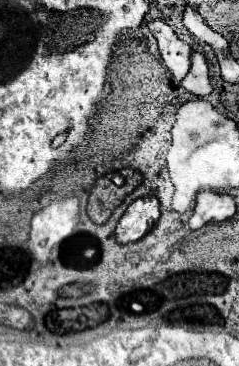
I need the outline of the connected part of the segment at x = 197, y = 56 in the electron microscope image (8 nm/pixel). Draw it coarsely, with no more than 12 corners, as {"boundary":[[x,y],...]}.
{"boundary":[[191,53],[181,85],[197,97],[211,93],[207,63]]}

